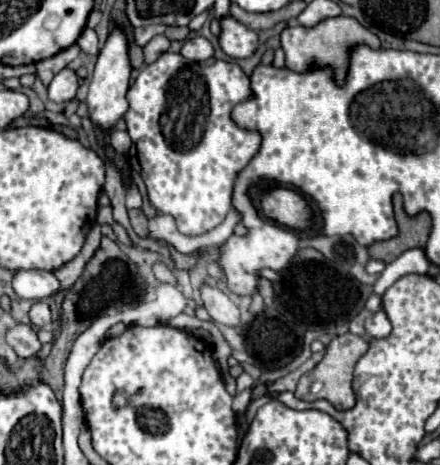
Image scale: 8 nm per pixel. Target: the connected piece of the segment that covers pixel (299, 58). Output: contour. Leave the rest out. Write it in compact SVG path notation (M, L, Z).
M347 16L327 18L313 28L291 24L281 34L281 46L283 46L283 52L285 52L285 66L289 70L311 72L315 68L331 68L337 86L341 86L343 80L345 80L345 74L347 74L347 68L349 68L351 48L359 46L359 44L365 44L369 48L381 48L379 38L373 32L365 30L355 18L347 18Z

